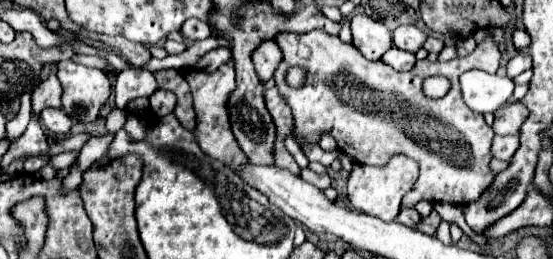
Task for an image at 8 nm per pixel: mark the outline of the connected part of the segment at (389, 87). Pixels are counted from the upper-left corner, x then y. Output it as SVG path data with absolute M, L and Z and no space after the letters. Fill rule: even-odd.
M494 26L484 28L484 40L470 56L454 58L450 62L420 60L408 72L396 72L384 62L366 60L352 44L344 44L338 36L330 36L324 30L312 30L308 34L280 32L274 42L282 48L284 58L274 72L276 88L292 108L294 138L306 144L318 144L322 134L330 134L340 152L352 156L358 164L384 166L394 154L404 154L418 162L420 180L408 196L402 198L402 206L414 206L420 200L450 202L464 206L478 200L480 192L492 182L488 168L492 154L490 144L494 138L492 128L484 122L484 116L470 110L458 86L458 76L472 68L496 72L500 64L498 42L494 40ZM290 66L304 66L308 80L300 90L286 86L284 76ZM428 76L446 76L450 90L442 98L428 98L422 90L422 82Z

